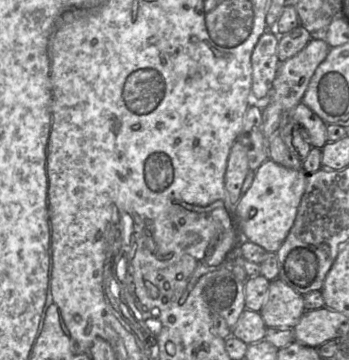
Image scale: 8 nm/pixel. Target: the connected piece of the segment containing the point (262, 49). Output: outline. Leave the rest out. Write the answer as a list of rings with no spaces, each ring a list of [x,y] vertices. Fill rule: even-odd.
[[[267,30],[254,47],[251,55],[253,103],[261,103],[269,98],[281,63],[277,55],[278,42],[279,35],[273,30]]]

